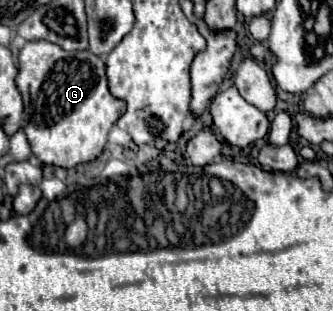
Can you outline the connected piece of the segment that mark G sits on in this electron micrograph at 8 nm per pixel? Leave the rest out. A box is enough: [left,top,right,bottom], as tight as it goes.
[16,41,126,169]

